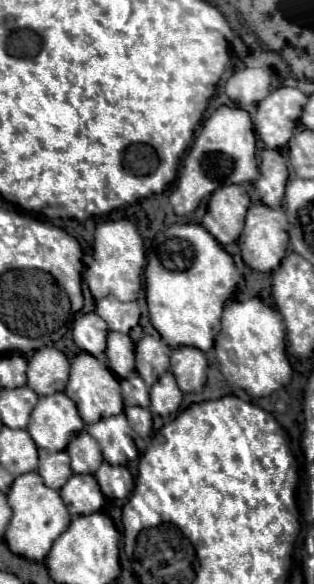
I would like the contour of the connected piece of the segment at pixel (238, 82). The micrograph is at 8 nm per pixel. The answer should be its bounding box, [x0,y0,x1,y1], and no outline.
[226,69,270,107]

